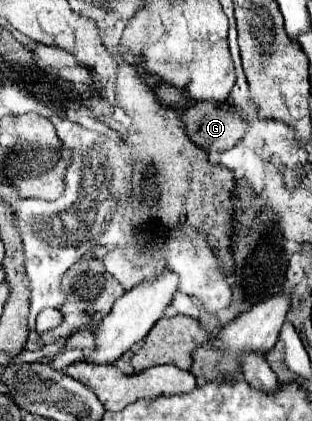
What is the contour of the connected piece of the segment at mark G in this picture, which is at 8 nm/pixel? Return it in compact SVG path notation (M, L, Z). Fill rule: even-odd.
M195 103L183 111L181 123L191 141L207 153L223 153L231 149L247 129L247 123L227 103L223 107L213 103Z

